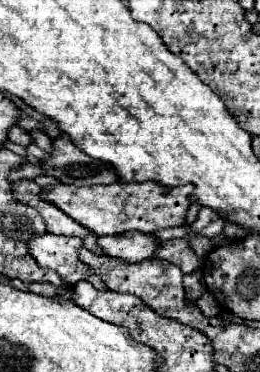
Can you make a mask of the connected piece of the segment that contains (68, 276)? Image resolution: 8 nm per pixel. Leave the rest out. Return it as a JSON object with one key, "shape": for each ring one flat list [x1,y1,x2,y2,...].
{"shape":[[44,233,28,243,32,257,40,267,54,269,66,283,74,285,82,279,90,281,98,291,108,289,104,287,96,275,94,269,88,269,80,261,80,247,84,247,80,237,58,237,52,233]]}

